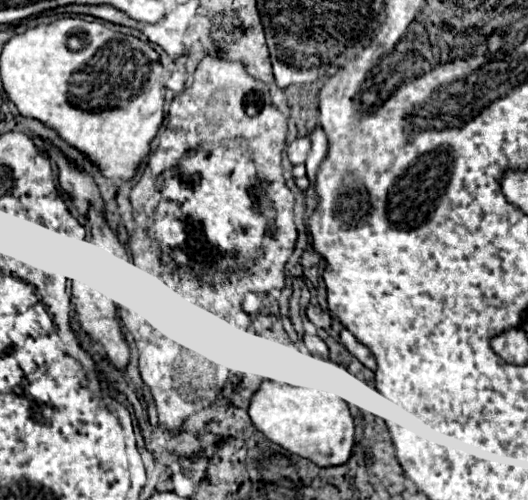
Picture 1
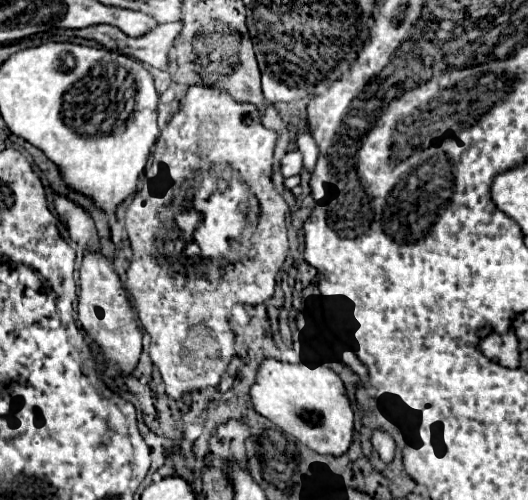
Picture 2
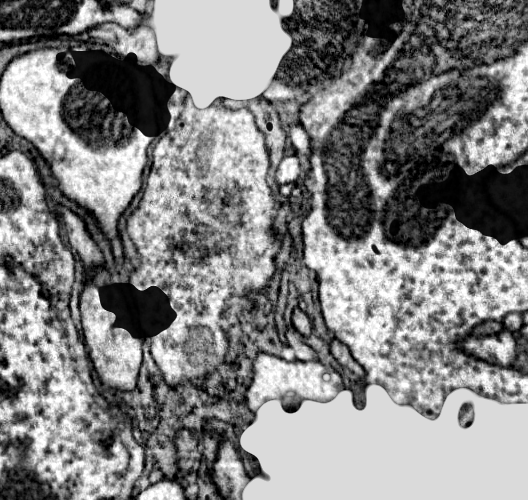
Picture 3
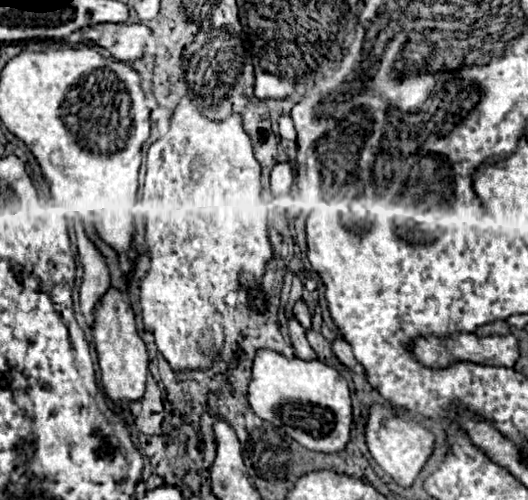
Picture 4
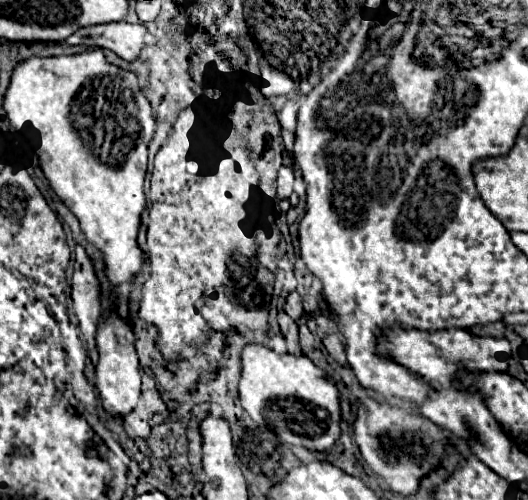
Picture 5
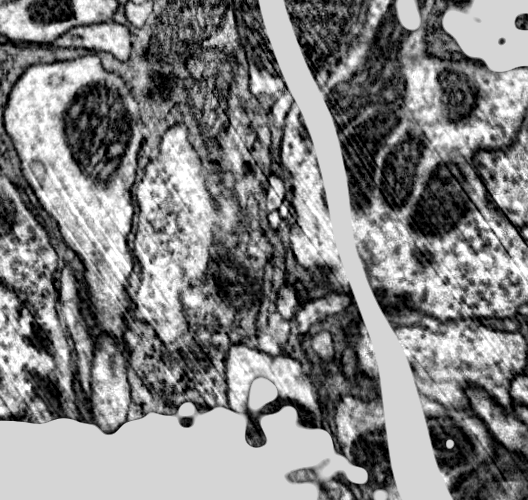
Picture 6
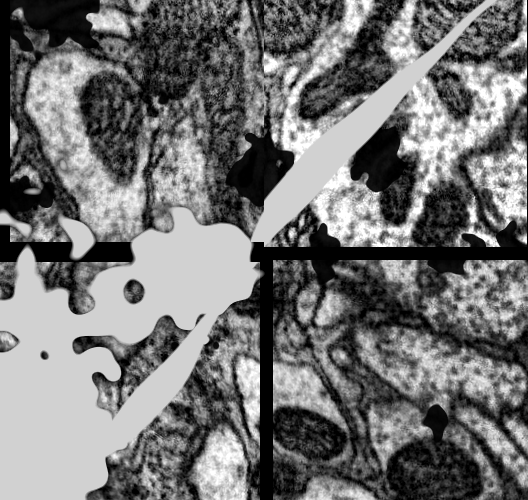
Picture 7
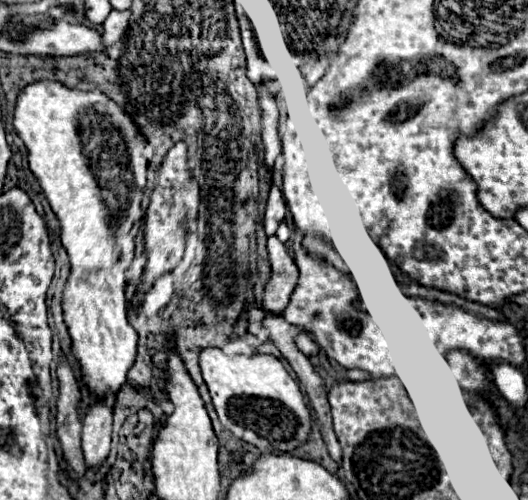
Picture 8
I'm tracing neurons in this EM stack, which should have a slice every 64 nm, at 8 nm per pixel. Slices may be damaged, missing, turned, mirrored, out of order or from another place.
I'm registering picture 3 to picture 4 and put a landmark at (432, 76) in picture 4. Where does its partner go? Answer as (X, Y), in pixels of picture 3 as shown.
(437, 76)

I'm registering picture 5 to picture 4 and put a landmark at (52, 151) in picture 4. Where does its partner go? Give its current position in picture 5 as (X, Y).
(57, 151)

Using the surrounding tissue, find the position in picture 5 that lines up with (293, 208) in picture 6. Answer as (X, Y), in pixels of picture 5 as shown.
(303, 204)

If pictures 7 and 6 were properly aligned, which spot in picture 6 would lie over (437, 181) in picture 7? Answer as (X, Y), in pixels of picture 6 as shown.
(437, 171)

